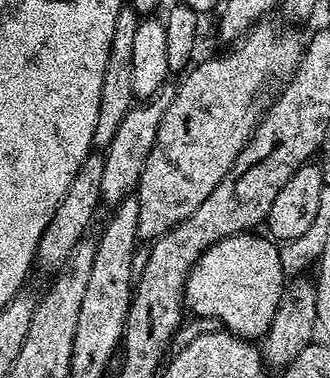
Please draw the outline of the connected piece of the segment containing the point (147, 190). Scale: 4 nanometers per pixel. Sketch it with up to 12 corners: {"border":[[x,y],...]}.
{"border":[[264,17],[180,78],[145,161],[140,240],[176,227],[259,125],[305,39]]}

